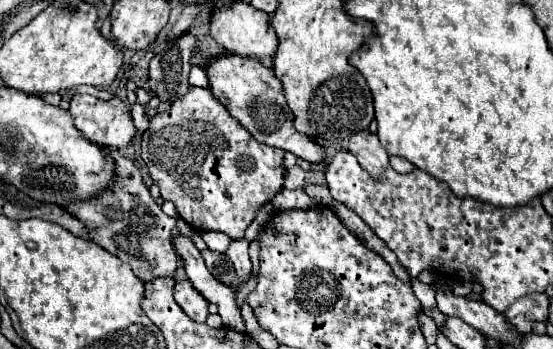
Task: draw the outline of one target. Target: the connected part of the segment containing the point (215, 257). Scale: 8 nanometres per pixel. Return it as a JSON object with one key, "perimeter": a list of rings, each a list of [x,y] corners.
{"perimeter":[[[202,250],[200,252],[204,262],[206,262],[206,268],[214,274],[216,280],[220,280],[222,284],[230,284],[234,278],[236,278],[236,272],[234,272],[234,266],[232,262],[228,262],[228,256],[226,254],[220,254],[220,252],[212,252],[212,250]]]}

